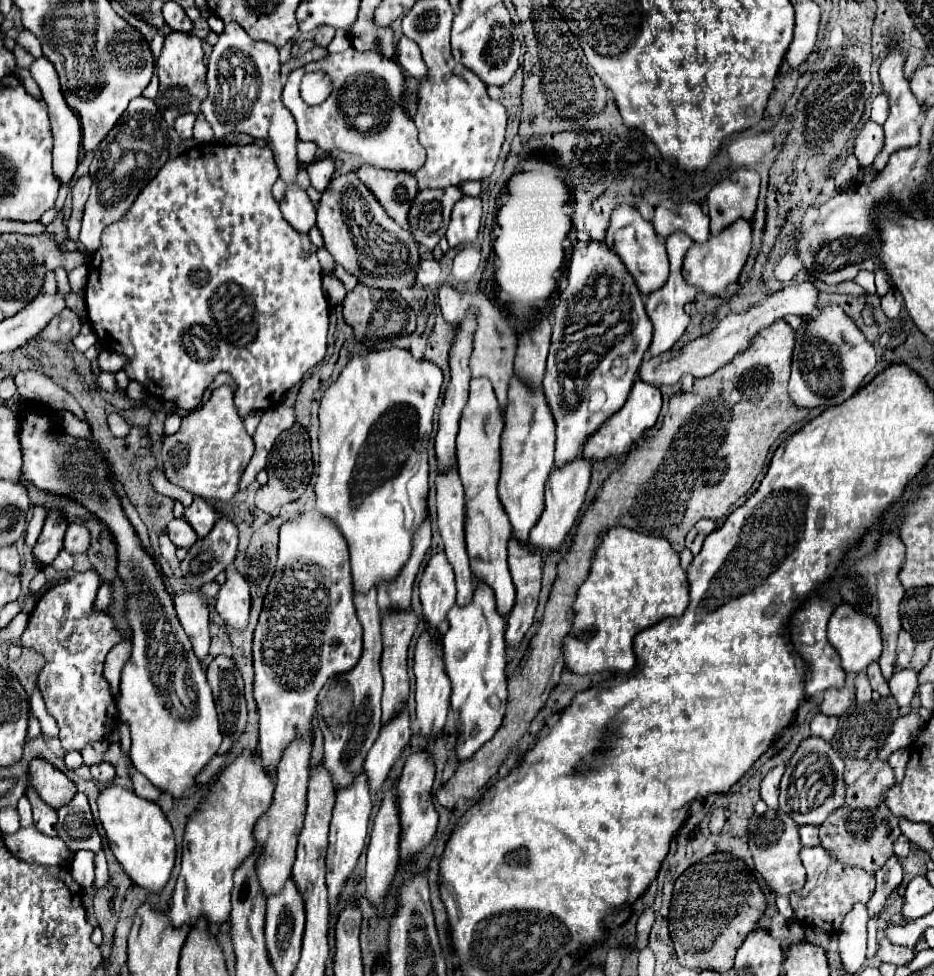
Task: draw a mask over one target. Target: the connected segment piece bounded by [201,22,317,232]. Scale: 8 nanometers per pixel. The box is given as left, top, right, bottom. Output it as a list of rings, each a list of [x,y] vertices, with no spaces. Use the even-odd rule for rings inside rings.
[[[235,22],[227,24],[225,30],[219,34],[219,40],[209,56],[207,86],[209,94],[201,102],[201,114],[211,124],[215,138],[219,140],[229,132],[245,132],[253,138],[265,138],[267,146],[275,154],[279,178],[285,182],[281,212],[293,228],[297,228],[299,232],[309,232],[309,228],[317,222],[317,212],[307,192],[297,186],[297,128],[291,112],[287,112],[287,108],[281,102],[277,48],[269,42],[251,40],[247,32]]]

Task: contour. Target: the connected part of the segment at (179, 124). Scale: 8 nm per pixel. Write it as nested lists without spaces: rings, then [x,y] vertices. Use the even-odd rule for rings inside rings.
[[[193,112],[183,114],[183,116],[179,116],[179,118],[175,120],[175,130],[177,130],[177,134],[181,136],[181,140],[193,138],[193,124],[195,124],[195,120],[197,120],[197,116],[195,116]]]

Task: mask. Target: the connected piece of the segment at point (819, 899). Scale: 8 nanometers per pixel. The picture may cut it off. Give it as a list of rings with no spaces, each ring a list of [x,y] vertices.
[[[821,844],[803,848],[801,860],[807,870],[807,884],[803,890],[793,892],[789,896],[795,918],[799,922],[811,924],[825,932],[837,932],[841,928],[843,918],[853,910],[855,904],[867,904],[867,900],[871,900],[875,890],[875,878],[873,874],[863,872],[863,868],[839,864],[839,860],[835,860],[835,856],[831,856]]]

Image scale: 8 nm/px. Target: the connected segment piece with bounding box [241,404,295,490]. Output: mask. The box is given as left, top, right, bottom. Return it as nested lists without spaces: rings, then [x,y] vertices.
[[[283,404],[275,408],[269,408],[261,416],[261,422],[253,434],[253,442],[255,442],[255,454],[243,474],[241,480],[241,490],[245,490],[257,476],[259,470],[265,468],[267,462],[267,454],[271,450],[271,446],[275,444],[277,436],[281,432],[285,432],[285,428],[291,428],[295,422],[294,407],[287,407]]]

